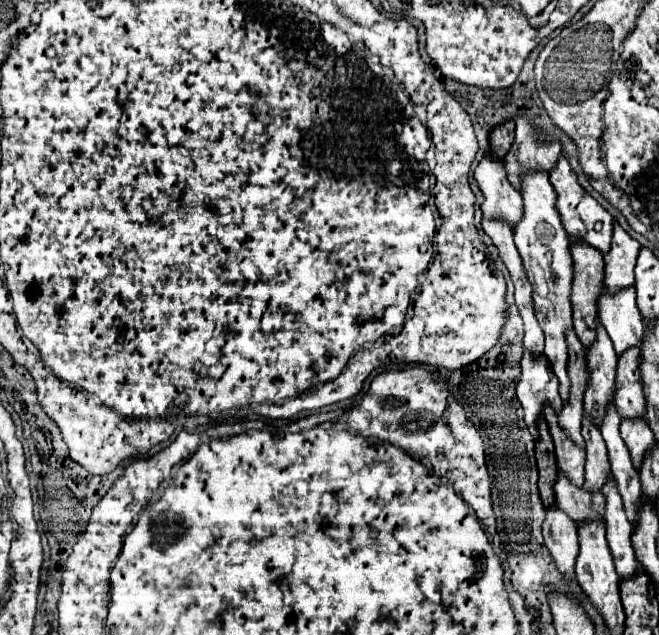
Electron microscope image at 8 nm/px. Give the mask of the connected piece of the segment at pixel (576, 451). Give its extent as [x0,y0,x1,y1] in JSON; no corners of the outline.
[545,406,585,486]

